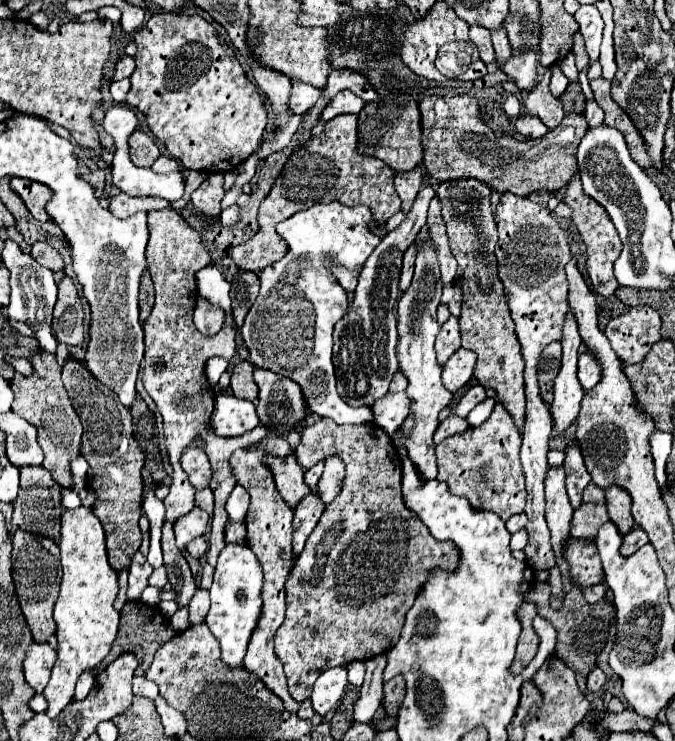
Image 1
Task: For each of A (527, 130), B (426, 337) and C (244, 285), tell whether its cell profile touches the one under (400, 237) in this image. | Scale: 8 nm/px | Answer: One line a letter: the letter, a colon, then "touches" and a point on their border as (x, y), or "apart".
A: apart
B: touches (397, 331)
C: apart

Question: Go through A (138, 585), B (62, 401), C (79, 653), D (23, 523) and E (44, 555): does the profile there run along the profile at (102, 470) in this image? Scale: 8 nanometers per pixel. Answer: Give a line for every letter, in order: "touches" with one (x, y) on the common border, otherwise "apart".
A: touches (131, 560)
B: touches (73, 409)
C: touches (105, 540)
D: apart
E: apart

